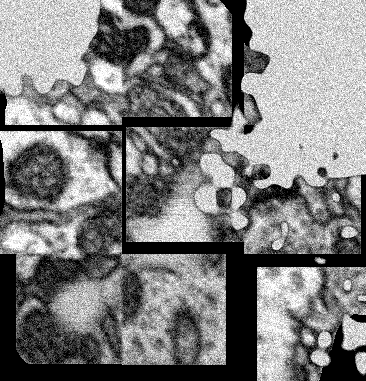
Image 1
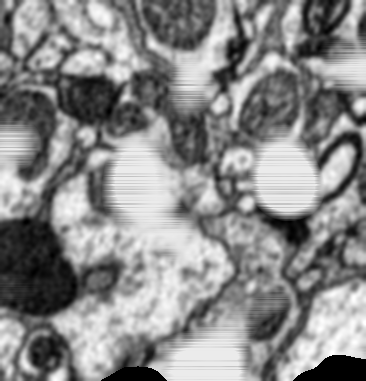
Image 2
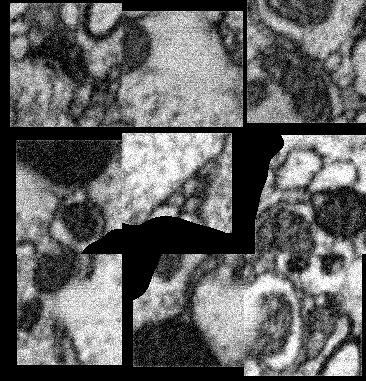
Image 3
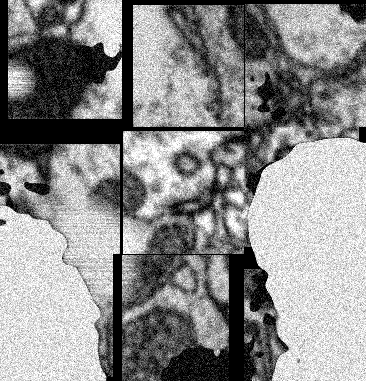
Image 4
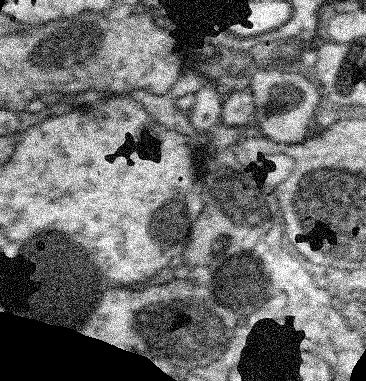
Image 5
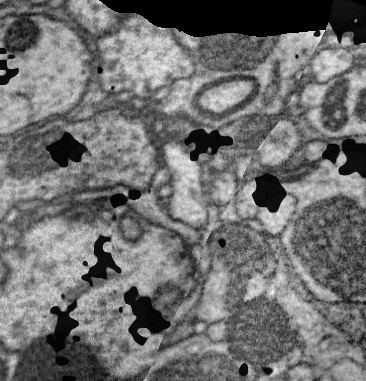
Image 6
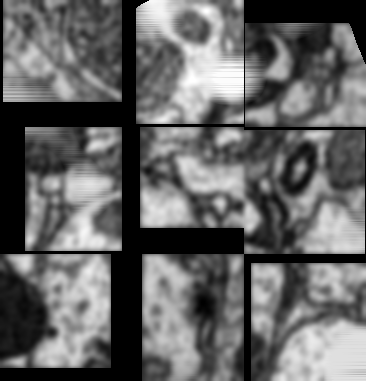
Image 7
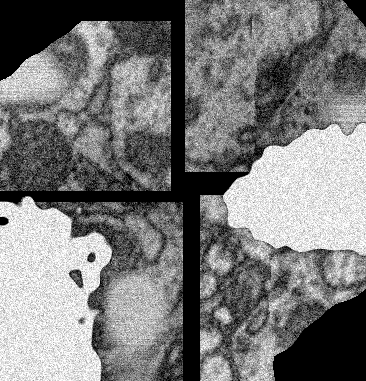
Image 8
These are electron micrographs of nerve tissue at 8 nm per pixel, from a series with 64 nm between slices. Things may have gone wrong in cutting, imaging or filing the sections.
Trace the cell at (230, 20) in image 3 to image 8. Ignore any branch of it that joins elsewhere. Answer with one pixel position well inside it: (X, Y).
(220, 259)

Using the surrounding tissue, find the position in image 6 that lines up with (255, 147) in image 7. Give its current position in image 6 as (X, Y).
(247, 139)

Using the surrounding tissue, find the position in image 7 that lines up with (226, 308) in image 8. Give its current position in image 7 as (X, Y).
(254, 134)

